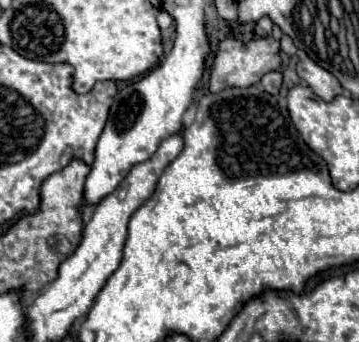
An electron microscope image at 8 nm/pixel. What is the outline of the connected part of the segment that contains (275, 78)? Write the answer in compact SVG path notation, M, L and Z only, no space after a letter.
M269 71L265 73L265 77L261 77L261 85L267 93L277 93L279 87L281 87L281 73L279 71Z

